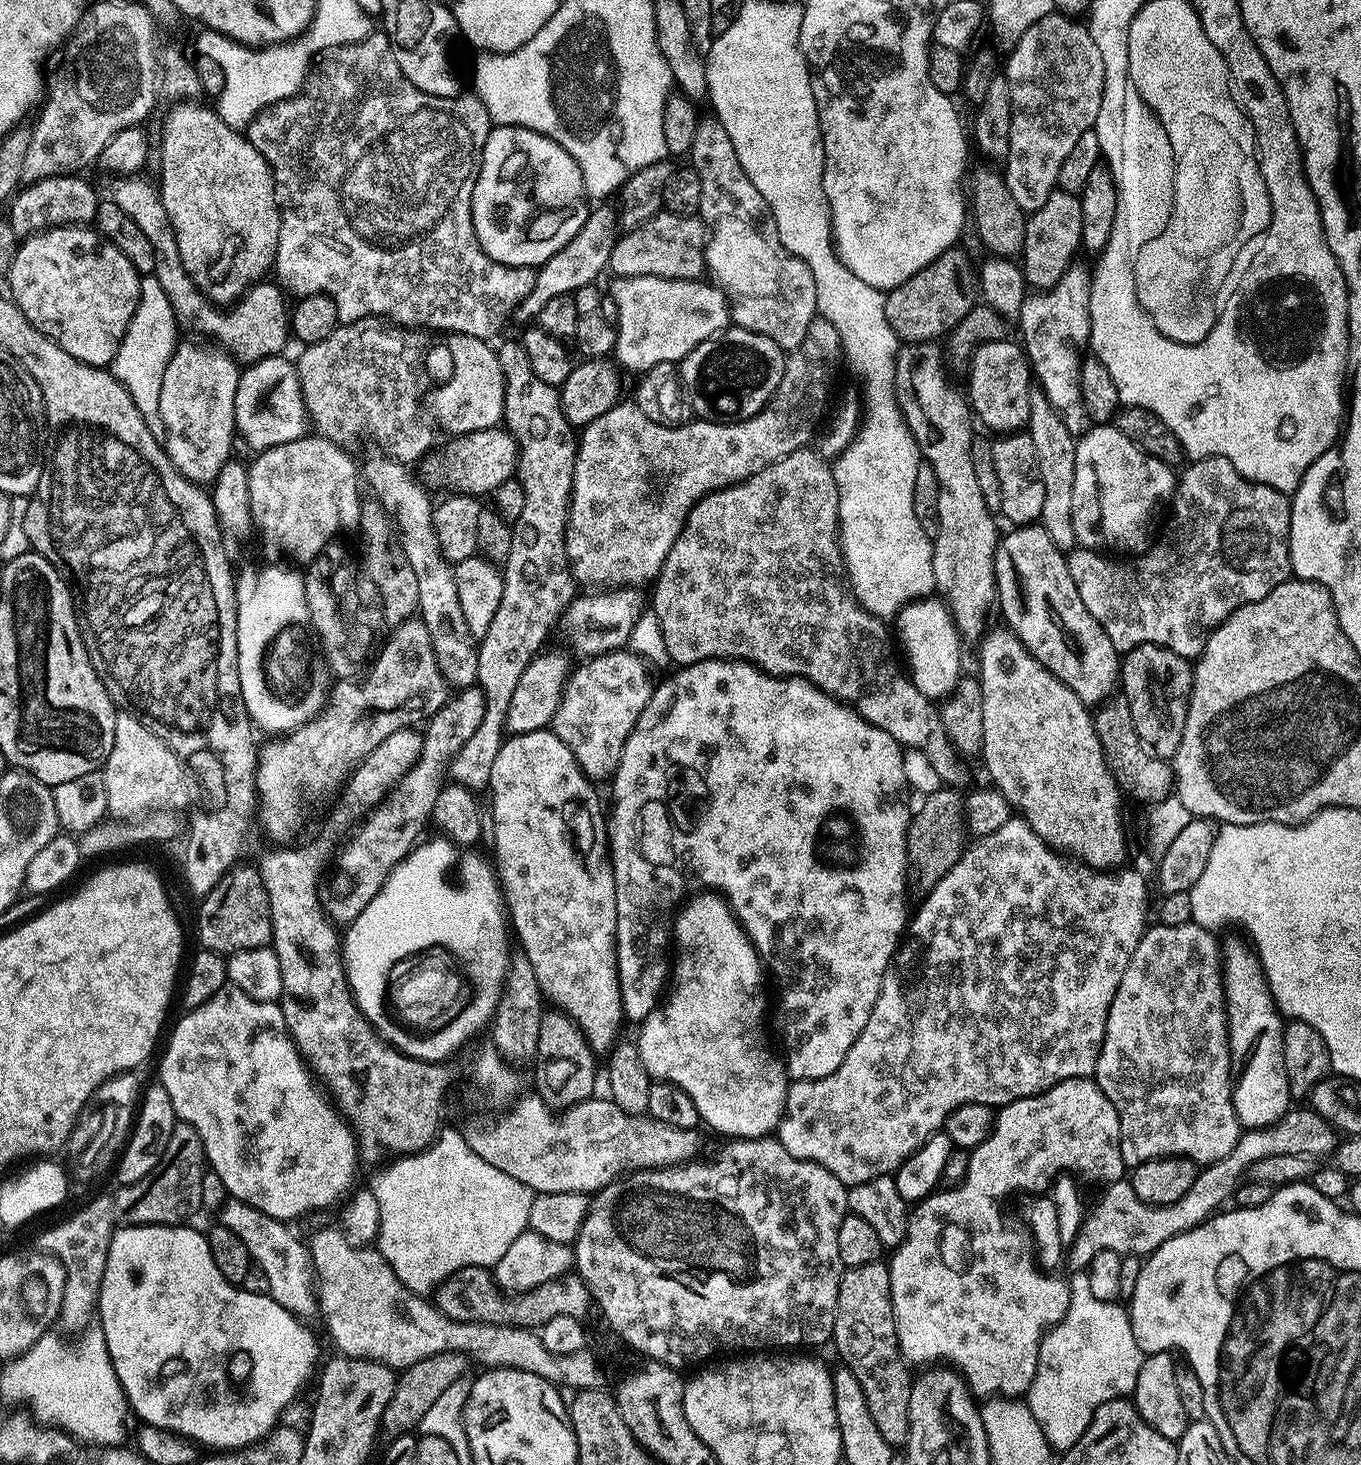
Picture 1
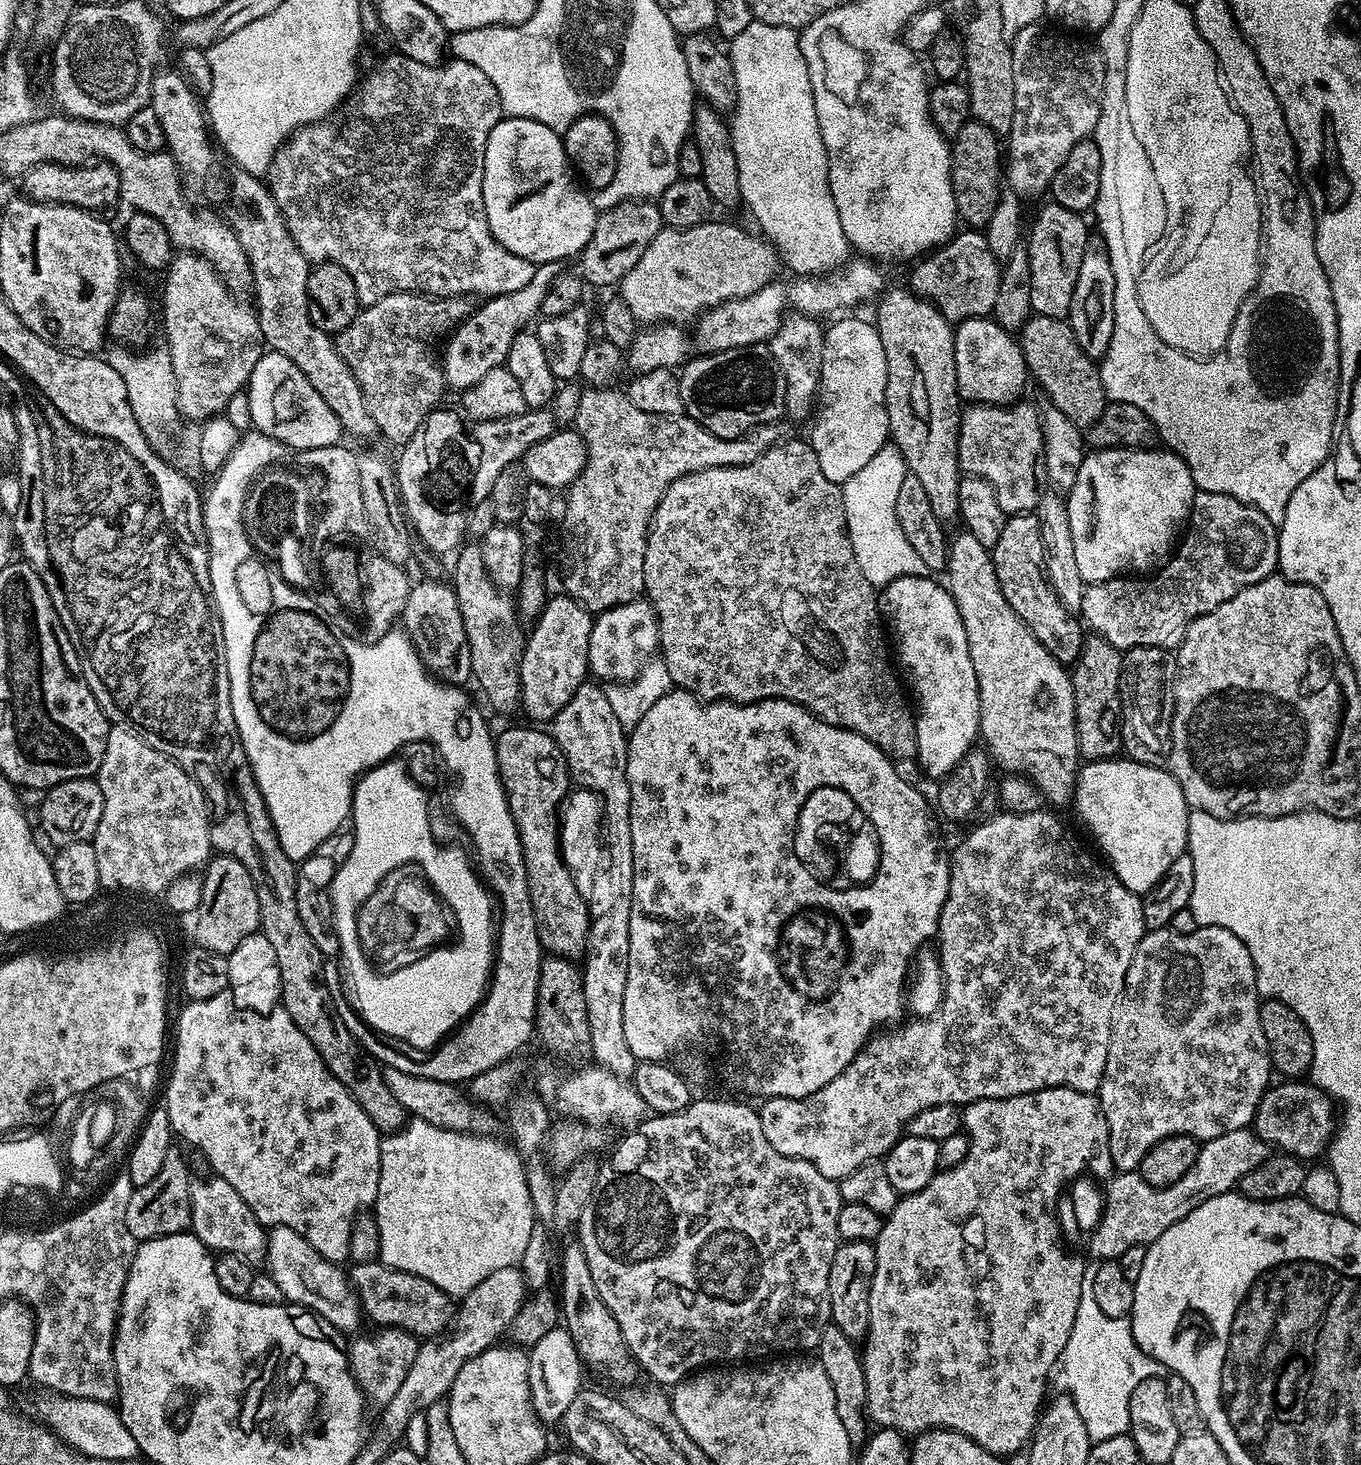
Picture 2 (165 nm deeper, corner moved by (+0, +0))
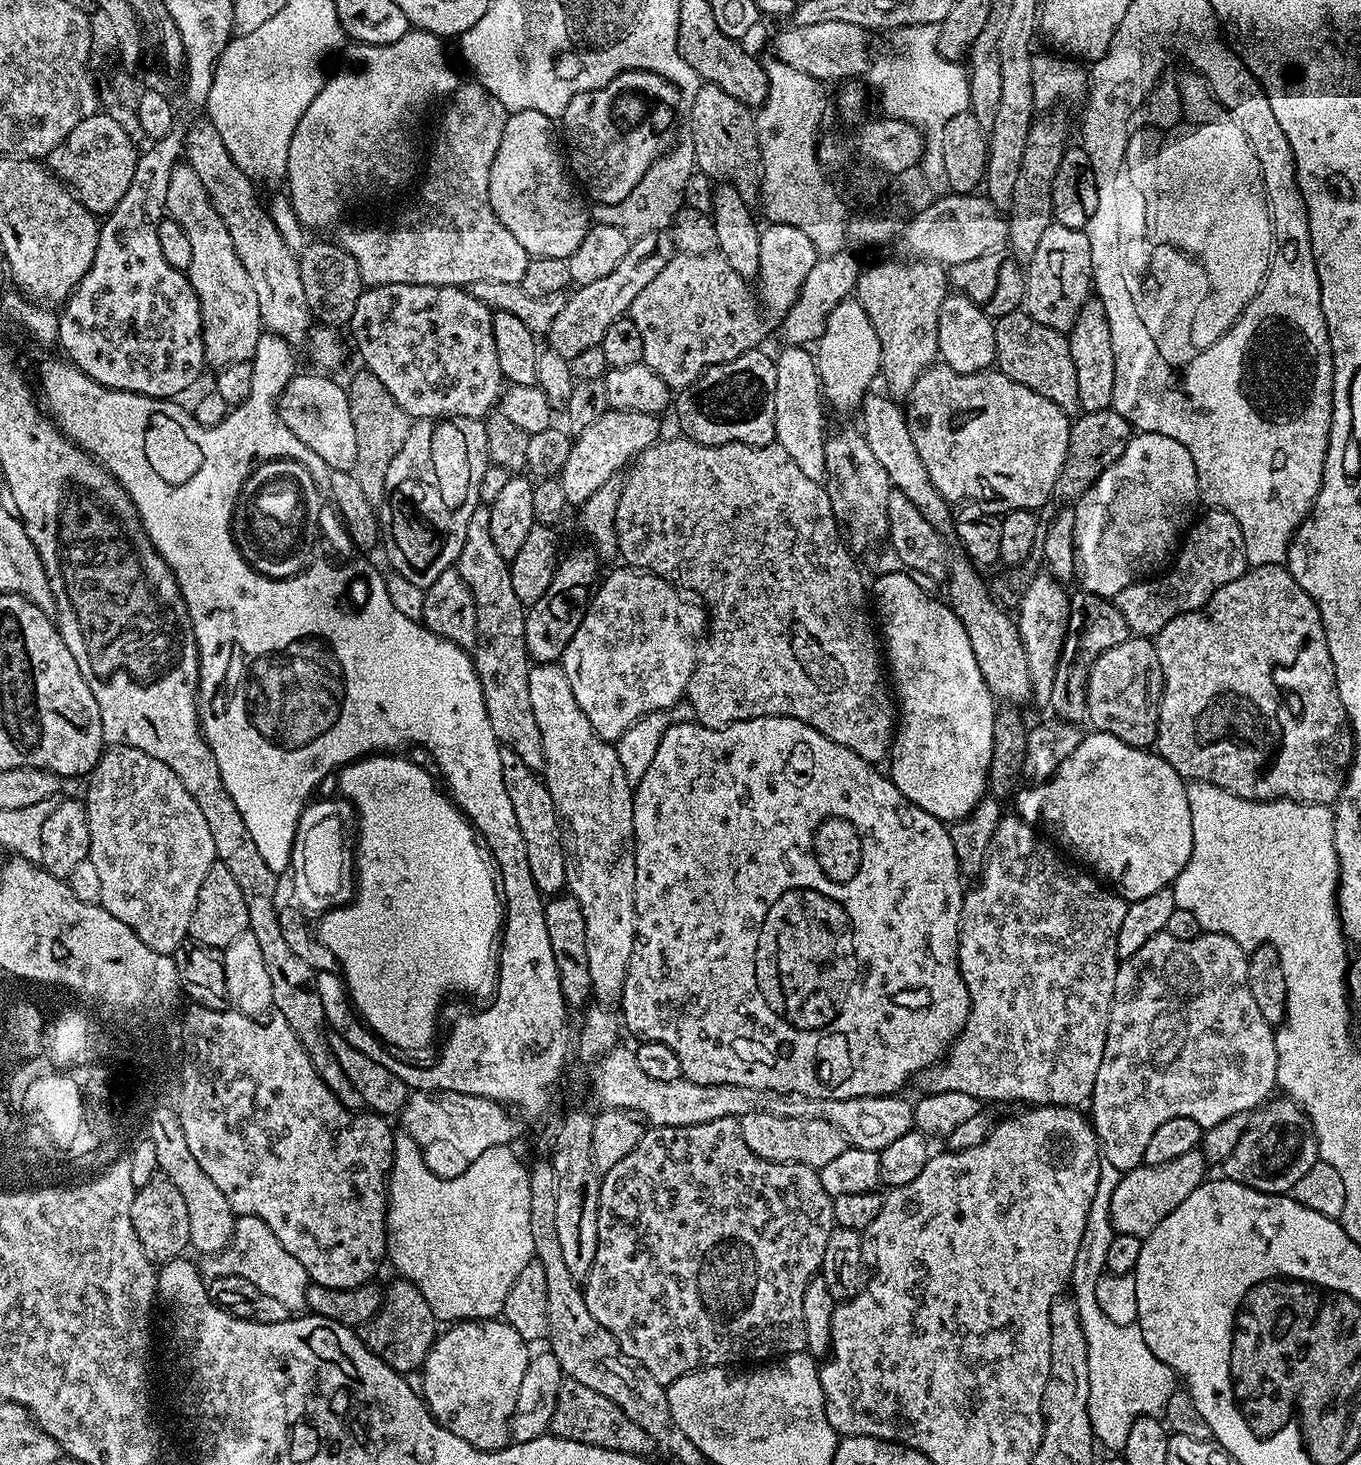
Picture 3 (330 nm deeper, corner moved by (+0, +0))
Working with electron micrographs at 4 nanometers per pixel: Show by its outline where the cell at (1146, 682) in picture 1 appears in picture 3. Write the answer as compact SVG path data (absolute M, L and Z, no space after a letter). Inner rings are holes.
M1129 635L1126 642L1118 642L1106 654L1094 662L1088 673L1088 719L1089 725L1098 732L1105 732L1135 748L1151 749L1156 743L1160 721L1160 699L1164 696L1164 674L1158 650L1149 637Z

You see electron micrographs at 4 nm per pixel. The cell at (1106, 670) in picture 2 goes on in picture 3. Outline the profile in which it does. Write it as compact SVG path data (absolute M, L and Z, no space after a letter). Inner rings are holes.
M1083 590L1077 591L1077 596L1073 595L1070 600L1070 613L1068 615L1068 634L1064 638L1064 649L1060 655L1060 661L1054 674L1054 690L1052 691L1051 703L1056 704L1056 708L1061 717L1073 722L1084 722L1088 719L1088 673L1092 669L1094 662L1106 650L1118 646L1118 642L1126 642L1130 635L1130 629L1122 610L1107 596L1096 596L1092 592Z

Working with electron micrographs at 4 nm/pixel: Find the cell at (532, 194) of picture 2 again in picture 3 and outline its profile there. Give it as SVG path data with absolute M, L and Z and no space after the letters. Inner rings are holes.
M522 110L509 115L502 130L498 154L490 170L490 202L502 226L506 226L506 230L510 230L510 234L514 234L518 242L522 242L529 257L545 256L567 260L570 254L574 254L574 250L578 250L582 238L588 232L590 216L586 208L584 212L579 198L572 193L573 181L566 171L565 161L558 148L556 153L556 148L552 145L552 124L549 116L538 110Z

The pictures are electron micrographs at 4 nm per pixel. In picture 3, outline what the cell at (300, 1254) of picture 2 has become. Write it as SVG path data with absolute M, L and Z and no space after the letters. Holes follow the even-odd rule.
M240 1216L229 1244L216 1255L209 1255L203 1262L205 1264L202 1264L202 1272L205 1277L246 1278L246 1282L254 1282L254 1286L258 1286L262 1296L283 1302L289 1313L299 1313L306 1305L306 1290L310 1283L306 1266L302 1266L302 1262L298 1262L298 1258L289 1254L286 1246L282 1246L282 1242L274 1238L274 1230L270 1230L270 1226L262 1222L262 1218Z

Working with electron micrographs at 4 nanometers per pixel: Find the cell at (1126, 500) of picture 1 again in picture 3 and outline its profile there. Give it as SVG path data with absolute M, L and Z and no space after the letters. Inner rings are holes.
M1153 432L1133 435L1122 458L1118 458L1114 466L1106 469L1075 505L1074 538L1078 580L1084 583L1081 584L1083 591L1114 598L1122 590L1126 590L1137 577L1144 574L1139 572L1146 571L1151 564L1158 563L1172 547L1177 547L1182 533L1193 519L1192 507L1198 504L1199 500L1198 474L1194 470L1194 458L1190 458L1190 450L1186 450L1182 442L1174 442L1174 438L1166 438L1166 434Z

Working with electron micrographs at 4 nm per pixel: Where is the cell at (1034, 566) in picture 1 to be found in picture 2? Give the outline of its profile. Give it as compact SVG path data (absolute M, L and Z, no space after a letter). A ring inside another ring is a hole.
M1034 514L1009 515L1006 526L1002 530L1002 538L998 538L998 546L994 546L990 551L994 562L994 574L998 574L998 586L1002 586L1002 594L1006 594L1006 602L1010 602L1014 614L1018 614L1022 622L1026 622L1034 638L1038 638L1038 642L1046 646L1046 650L1055 660L1065 666L1075 664L1080 657L1080 651L1084 649L1086 632L1081 621L1075 615L1070 614L1064 603L1058 598L1058 594L1054 594L1047 576L1043 573L1044 543L1040 537L1040 519Z

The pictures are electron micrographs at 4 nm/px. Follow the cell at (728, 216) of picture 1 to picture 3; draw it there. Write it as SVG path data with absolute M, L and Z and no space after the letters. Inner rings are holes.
M784 346L781 347L780 353L775 353L776 361L776 389L774 390L774 430L776 431L775 443L782 446L782 450L786 450L786 454L790 454L790 458L794 458L794 463L802 469L802 474L806 474L806 478L814 478L815 480L823 481L826 476L826 450L824 449L824 441L826 439L826 427L824 428L824 408L826 409L825 401L822 399L822 385L820 383L820 371L816 369L816 358L813 353L804 346Z

